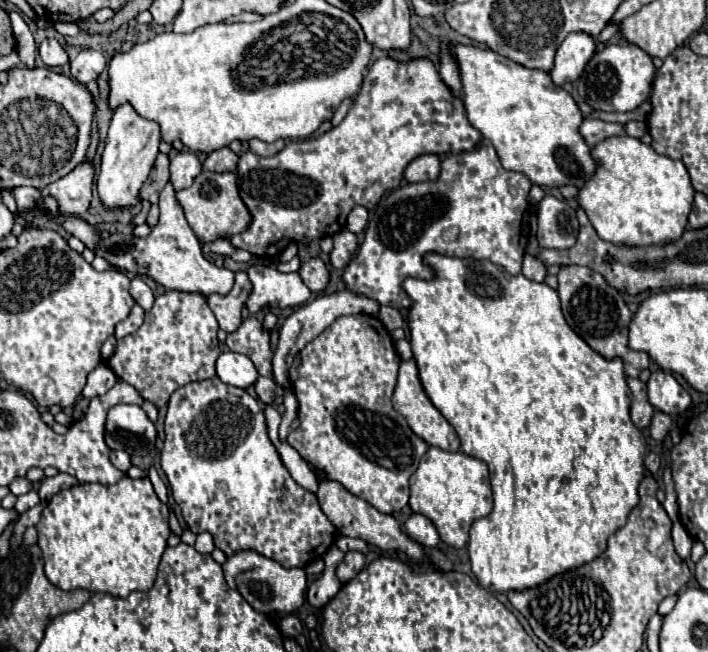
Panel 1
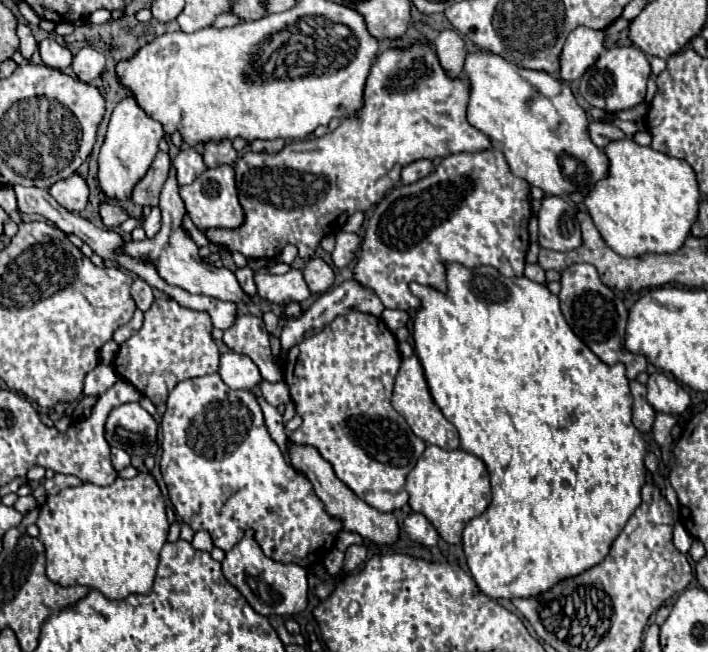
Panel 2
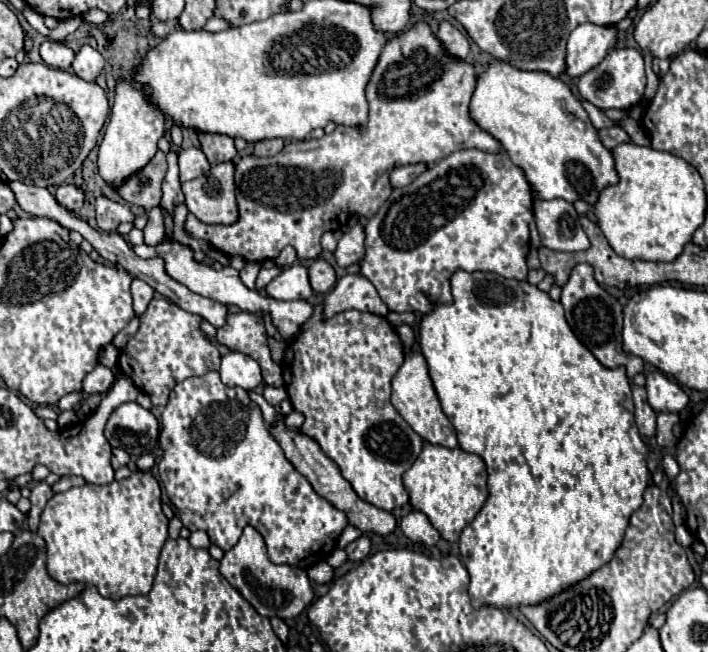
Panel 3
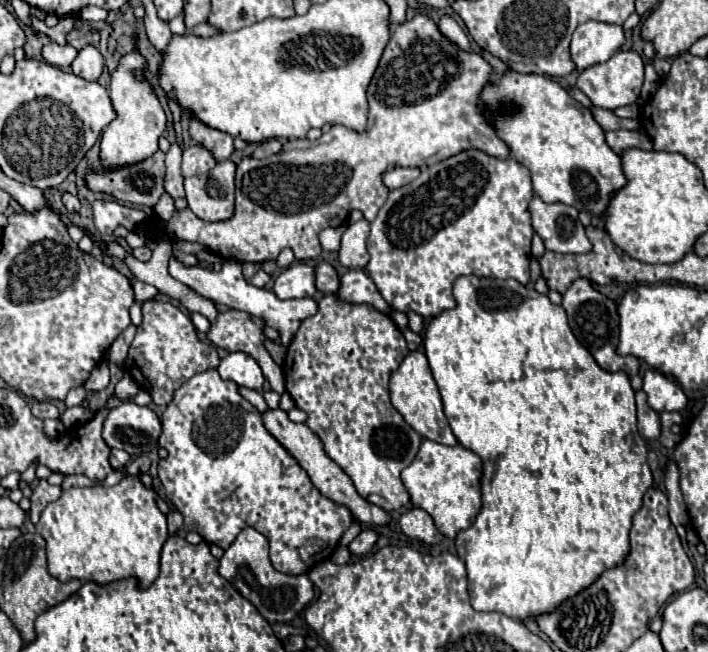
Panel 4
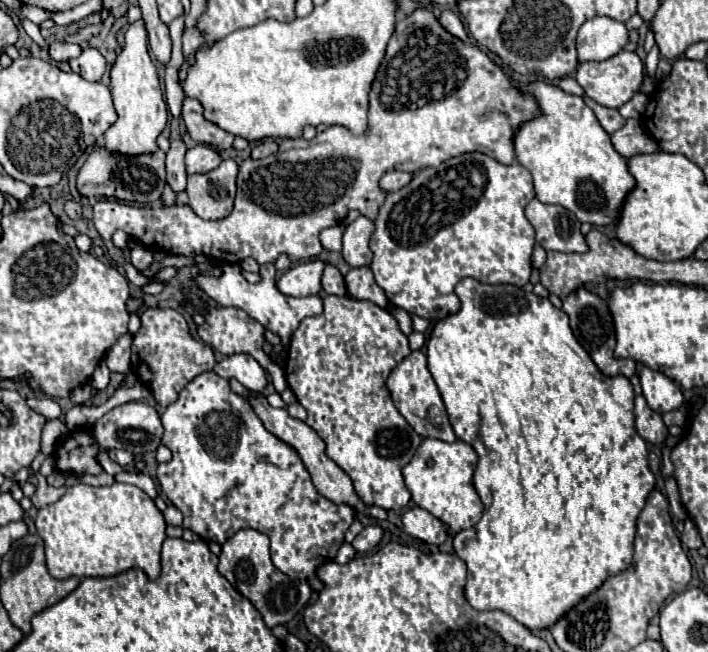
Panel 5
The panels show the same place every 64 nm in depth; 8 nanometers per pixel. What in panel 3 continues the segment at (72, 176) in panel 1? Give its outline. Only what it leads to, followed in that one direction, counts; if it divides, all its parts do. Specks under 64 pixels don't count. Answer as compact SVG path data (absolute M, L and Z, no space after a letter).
M62 184L56 188L56 200L70 212L78 212L84 206L84 190L74 184Z

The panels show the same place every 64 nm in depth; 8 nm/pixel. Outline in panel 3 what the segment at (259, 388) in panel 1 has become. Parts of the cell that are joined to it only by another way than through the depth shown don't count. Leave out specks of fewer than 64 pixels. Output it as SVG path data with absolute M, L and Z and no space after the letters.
M264 386L264 398L266 398L266 402L268 404L272 404L272 406L278 406L282 400L286 400L288 398L288 394L286 394L286 390L284 388L272 388L272 386Z

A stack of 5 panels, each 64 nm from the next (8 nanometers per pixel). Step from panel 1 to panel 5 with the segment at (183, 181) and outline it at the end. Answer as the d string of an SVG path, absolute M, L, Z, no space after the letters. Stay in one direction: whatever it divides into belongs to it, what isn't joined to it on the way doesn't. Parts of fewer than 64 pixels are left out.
M196 144L194 148L190 148L186 152L186 172L198 174L198 172L210 172L214 170L218 164L222 162L222 156L218 152L214 152L210 146L206 144Z

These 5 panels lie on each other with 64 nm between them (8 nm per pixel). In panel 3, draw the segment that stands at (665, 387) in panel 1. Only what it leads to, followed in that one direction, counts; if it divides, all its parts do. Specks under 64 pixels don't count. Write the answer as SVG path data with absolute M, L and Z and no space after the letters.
M650 372L646 376L648 404L656 412L682 412L688 404L688 396L682 386L662 372Z

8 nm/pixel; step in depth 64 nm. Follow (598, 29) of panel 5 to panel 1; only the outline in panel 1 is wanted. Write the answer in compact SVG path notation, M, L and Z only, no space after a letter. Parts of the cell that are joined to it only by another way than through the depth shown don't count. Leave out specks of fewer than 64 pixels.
M568 34L554 56L550 78L556 86L574 82L594 54L594 40L588 34Z

